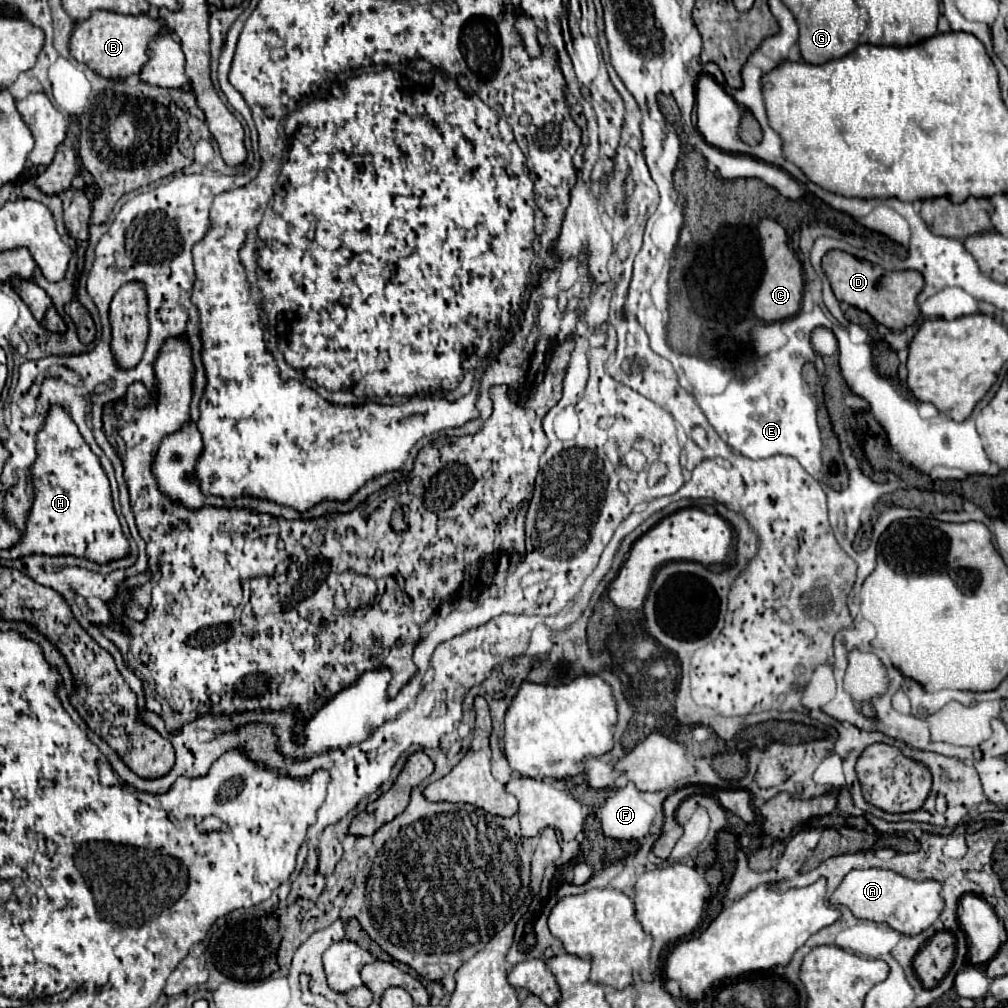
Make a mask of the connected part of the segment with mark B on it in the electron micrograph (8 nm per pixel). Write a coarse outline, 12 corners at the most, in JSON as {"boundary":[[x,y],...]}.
{"boundary":[[95,11],[71,55],[107,79],[135,75],[163,23]]}

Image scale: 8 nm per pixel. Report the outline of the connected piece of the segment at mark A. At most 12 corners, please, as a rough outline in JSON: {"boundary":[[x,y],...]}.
{"boundary":[[853,869],[831,895],[857,919],[903,935],[931,927],[941,885]]}

